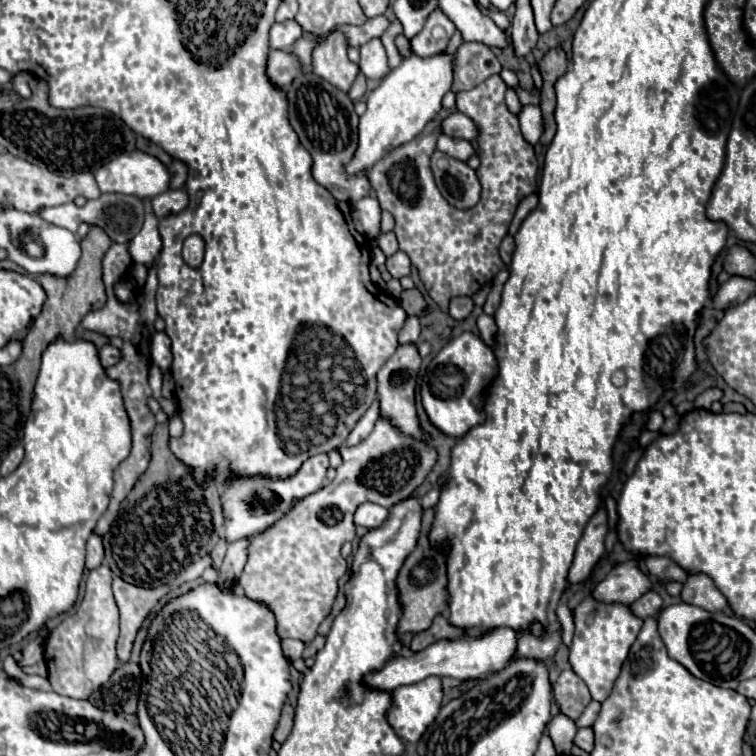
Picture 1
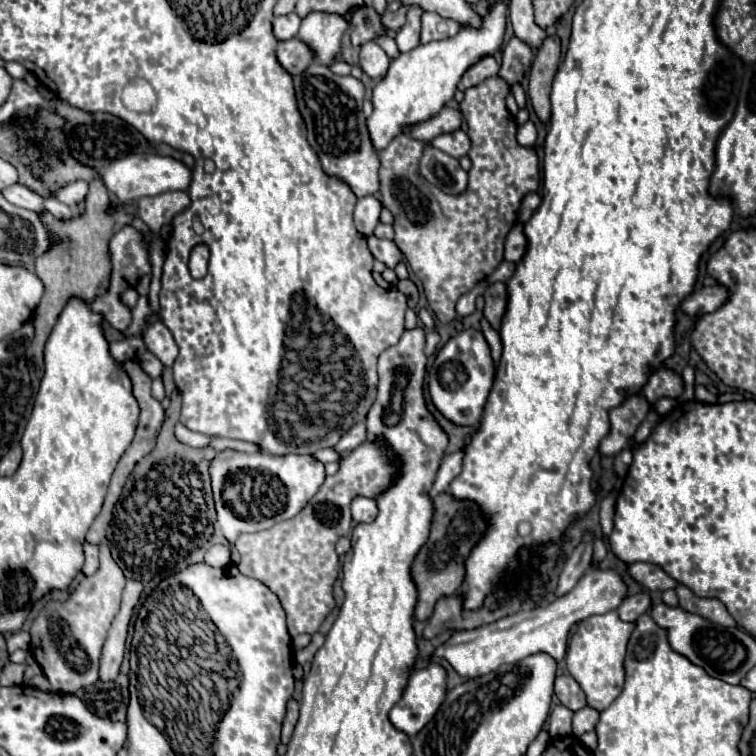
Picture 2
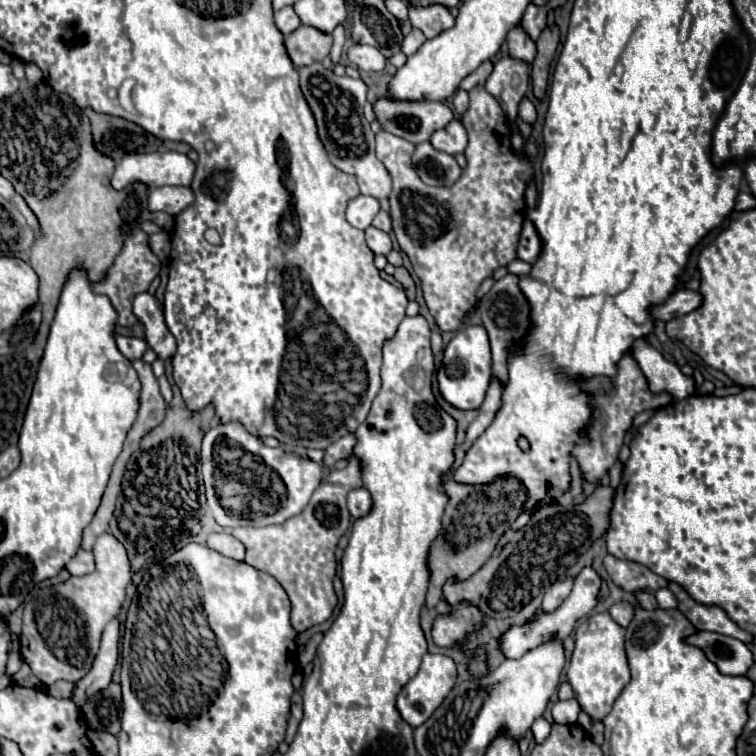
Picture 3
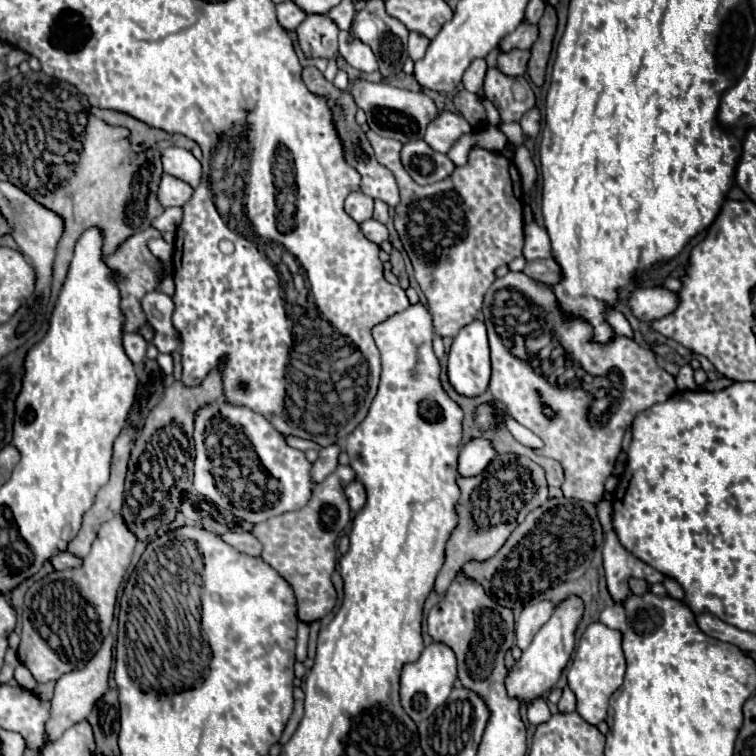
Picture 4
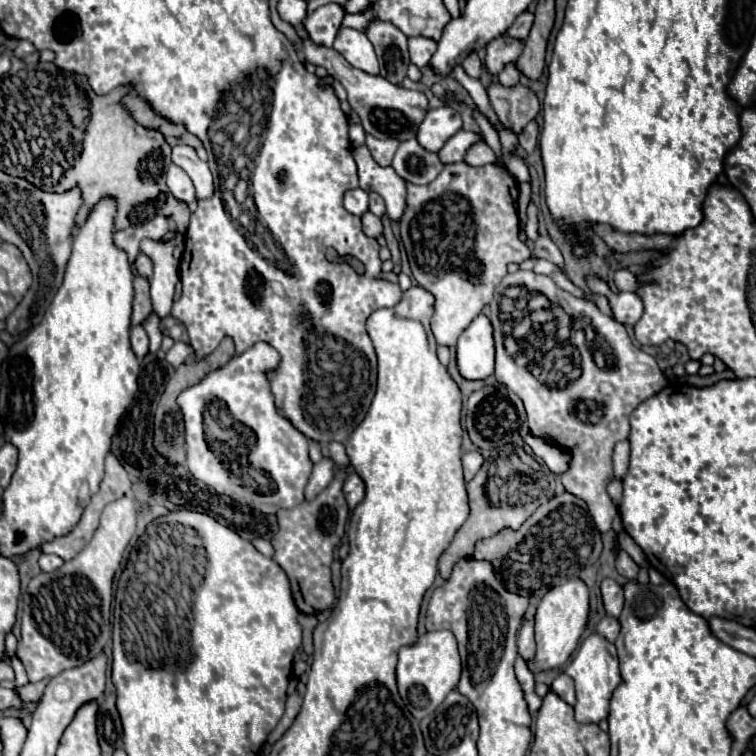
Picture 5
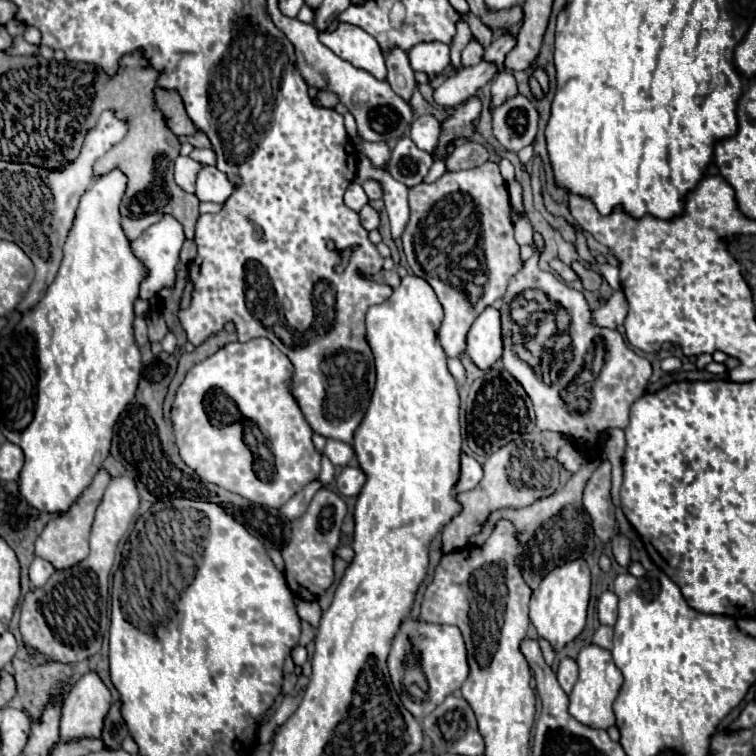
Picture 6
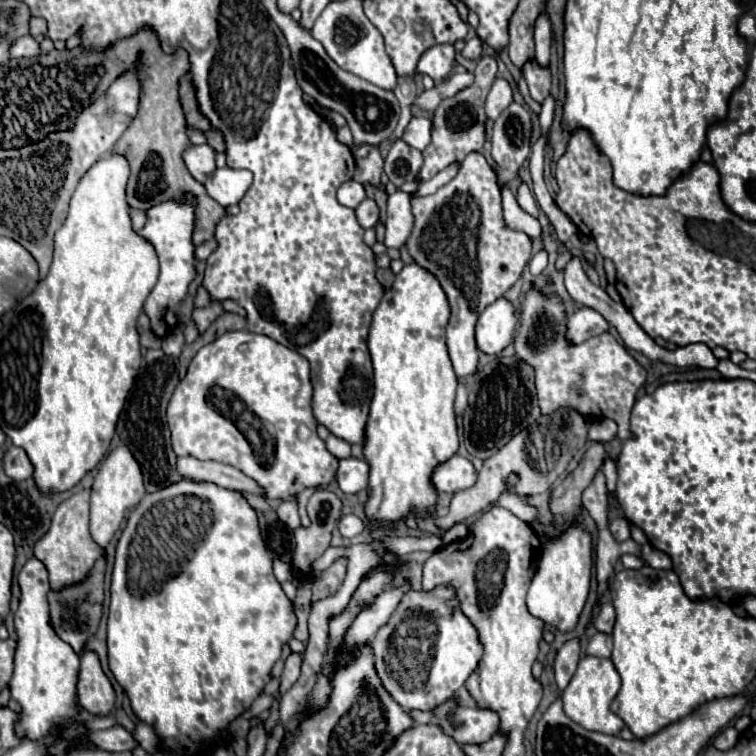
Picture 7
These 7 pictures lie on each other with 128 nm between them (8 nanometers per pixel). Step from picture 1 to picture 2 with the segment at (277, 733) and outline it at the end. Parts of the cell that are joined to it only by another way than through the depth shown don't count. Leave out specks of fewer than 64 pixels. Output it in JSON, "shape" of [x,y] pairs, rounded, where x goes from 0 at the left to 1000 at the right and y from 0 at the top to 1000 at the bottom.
{"shape":[[[384,926],[381,939],[378,939],[378,950],[376,950],[376,958],[373,958],[373,984],[381,984],[386,966],[392,960],[392,952],[394,952],[394,929]]]}

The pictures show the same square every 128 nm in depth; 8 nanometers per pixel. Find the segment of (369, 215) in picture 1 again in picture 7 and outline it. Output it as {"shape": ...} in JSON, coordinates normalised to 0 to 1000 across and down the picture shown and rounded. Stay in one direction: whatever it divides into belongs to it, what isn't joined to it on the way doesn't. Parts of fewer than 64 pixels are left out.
{"shape":[[[471,238],[455,241],[455,243],[450,246],[450,251],[447,251],[447,267],[450,267],[452,272],[460,272],[460,275],[471,275],[481,262],[484,262],[484,251],[481,251],[481,246],[479,246],[476,241],[471,241]]]}

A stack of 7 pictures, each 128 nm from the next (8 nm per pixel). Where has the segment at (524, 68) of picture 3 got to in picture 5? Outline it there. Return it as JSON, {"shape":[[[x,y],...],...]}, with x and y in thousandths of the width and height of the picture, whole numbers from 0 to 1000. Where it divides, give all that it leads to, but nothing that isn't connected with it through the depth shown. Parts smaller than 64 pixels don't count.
{"shape":[[[651,108],[646,114],[646,127],[648,127],[648,138],[656,146],[661,161],[669,169],[680,172],[683,177],[688,177],[690,169],[701,159],[706,159],[714,146],[709,124],[690,111],[669,116],[661,108]]]}

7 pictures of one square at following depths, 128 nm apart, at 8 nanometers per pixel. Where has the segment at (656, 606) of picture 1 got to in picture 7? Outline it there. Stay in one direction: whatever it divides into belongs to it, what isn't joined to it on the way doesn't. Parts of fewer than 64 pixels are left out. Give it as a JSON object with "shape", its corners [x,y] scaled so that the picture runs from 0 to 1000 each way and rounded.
{"shape":[[[791,836],[780,844],[780,852],[778,852],[778,865],[783,868],[794,868],[794,870],[804,870],[807,862],[810,862],[810,841],[807,839],[799,839],[799,836]]]}

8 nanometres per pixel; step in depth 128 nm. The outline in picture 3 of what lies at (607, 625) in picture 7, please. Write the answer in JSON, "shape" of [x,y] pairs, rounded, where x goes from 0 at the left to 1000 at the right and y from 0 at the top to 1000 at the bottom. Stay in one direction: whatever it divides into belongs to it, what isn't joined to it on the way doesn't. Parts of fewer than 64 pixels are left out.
{"shape":[[[802,735],[799,738],[799,749],[807,757],[810,767],[823,778],[823,780],[860,780],[868,783],[873,778],[884,775],[884,767],[878,767],[876,762],[868,762],[860,751],[841,746],[841,743],[831,743],[831,741],[815,741],[812,735]]]}

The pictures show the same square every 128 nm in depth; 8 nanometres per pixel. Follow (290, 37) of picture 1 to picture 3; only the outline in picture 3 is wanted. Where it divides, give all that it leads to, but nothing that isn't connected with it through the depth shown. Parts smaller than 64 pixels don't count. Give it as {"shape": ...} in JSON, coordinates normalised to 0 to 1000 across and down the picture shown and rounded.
{"shape":[[[373,11],[370,16],[362,16],[362,26],[365,26],[365,37],[381,48],[384,42],[389,42],[392,37],[397,37],[397,24],[392,21],[389,11]]]}

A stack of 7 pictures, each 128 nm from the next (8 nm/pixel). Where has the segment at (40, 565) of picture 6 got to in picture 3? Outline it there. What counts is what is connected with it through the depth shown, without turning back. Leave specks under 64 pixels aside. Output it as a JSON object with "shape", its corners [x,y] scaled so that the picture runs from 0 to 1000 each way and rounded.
{"shape":[[[103,728],[103,733],[87,746],[87,754],[95,762],[119,759],[124,751],[127,751],[127,743],[124,743],[124,733],[119,728]]]}

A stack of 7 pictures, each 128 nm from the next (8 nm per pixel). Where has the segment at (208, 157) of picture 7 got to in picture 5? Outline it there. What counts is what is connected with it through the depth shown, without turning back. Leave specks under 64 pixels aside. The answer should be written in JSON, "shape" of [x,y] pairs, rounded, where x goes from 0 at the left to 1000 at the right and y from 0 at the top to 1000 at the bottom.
{"shape":[[[230,217],[225,220],[225,225],[222,225],[222,230],[220,230],[220,246],[222,246],[225,254],[230,257],[230,262],[238,265],[238,267],[246,267],[246,270],[249,270],[249,267],[259,265],[254,238],[249,235],[249,230],[246,230],[241,222],[233,222]]]}

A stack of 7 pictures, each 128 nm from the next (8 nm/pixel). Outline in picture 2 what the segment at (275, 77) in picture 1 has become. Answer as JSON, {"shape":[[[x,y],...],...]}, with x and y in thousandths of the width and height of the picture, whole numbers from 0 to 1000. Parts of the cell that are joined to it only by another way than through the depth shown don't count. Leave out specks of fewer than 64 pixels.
{"shape":[[[394,50],[368,56],[365,77],[368,77],[370,87],[386,101],[394,101],[397,95],[402,95],[407,90],[407,85],[415,82],[413,69],[407,69],[407,61]]]}

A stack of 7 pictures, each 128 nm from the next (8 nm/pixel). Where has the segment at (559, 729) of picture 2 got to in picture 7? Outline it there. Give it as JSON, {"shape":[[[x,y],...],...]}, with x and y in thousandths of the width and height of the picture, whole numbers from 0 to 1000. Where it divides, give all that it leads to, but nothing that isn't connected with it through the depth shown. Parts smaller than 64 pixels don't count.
{"shape":[[[754,847],[738,860],[738,868],[735,868],[735,876],[733,876],[733,889],[735,889],[735,905],[738,905],[741,915],[754,905],[754,899],[762,889],[762,881],[765,881],[765,873],[767,873],[765,865],[767,865],[765,847]]]}

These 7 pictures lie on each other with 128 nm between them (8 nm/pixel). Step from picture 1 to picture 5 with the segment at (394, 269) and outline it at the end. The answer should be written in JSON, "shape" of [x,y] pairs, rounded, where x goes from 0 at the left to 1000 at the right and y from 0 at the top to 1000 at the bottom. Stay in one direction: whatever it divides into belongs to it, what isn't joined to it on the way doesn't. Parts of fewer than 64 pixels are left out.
{"shape":[[[484,280],[484,283],[479,286],[479,304],[481,304],[481,310],[489,312],[489,315],[505,312],[505,294],[503,294],[503,288],[495,286],[492,280]]]}

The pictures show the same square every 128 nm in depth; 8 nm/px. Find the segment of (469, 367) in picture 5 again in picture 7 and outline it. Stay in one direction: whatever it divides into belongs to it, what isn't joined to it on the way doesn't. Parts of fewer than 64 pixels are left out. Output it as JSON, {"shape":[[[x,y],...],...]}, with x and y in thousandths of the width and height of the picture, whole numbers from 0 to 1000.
{"shape":[[[669,394],[651,399],[632,421],[630,458],[640,468],[661,468],[675,452],[683,434],[683,415]]]}

